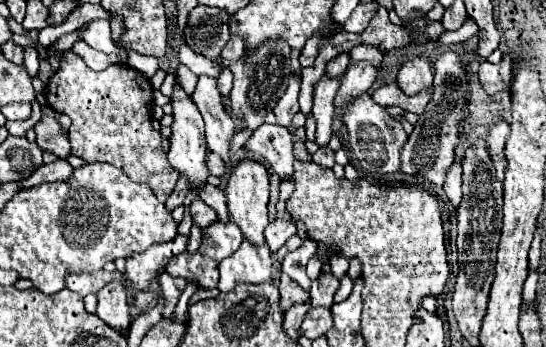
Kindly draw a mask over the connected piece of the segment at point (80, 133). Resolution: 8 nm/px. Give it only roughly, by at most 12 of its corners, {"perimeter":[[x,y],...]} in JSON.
{"perimeter":[[64,52],[44,90],[74,156],[162,202],[180,172],[152,128],[154,90],[128,64]]}

